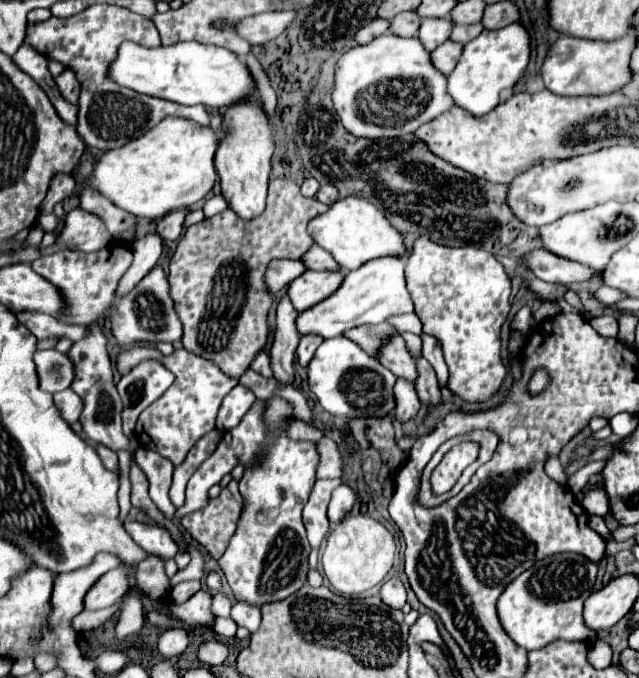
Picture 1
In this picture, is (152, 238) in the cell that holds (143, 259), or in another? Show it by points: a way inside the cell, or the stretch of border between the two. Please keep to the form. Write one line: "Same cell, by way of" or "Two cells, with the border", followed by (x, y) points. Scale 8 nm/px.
Same cell, by way of (147, 249)

